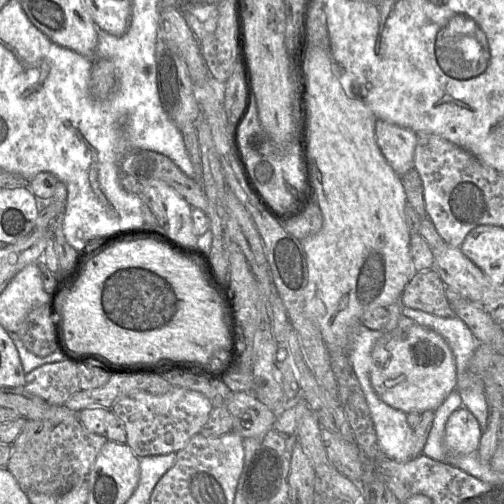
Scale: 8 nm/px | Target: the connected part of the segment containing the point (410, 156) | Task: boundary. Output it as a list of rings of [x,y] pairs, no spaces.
[[[376,119],[375,137],[383,156],[398,176],[414,169],[417,134],[382,119]]]

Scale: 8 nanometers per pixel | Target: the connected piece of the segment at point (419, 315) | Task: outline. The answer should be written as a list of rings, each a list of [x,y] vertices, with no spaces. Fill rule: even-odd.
[[[402,304],[402,314],[440,334],[449,344],[456,362],[457,375],[462,375],[468,368],[477,340],[469,327],[458,317],[436,316],[422,310],[409,308]]]

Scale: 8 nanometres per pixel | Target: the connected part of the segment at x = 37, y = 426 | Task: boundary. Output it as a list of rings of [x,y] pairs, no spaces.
[[[79,418],[57,425],[47,420],[27,420],[23,431],[10,444],[11,456],[6,468],[24,491],[60,495],[87,480],[107,441],[106,435],[88,431]]]

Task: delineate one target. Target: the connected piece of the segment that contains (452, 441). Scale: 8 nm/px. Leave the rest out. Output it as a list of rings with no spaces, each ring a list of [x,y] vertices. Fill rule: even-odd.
[[[465,406],[455,410],[448,418],[444,442],[453,455],[478,451],[482,429],[477,418]]]

